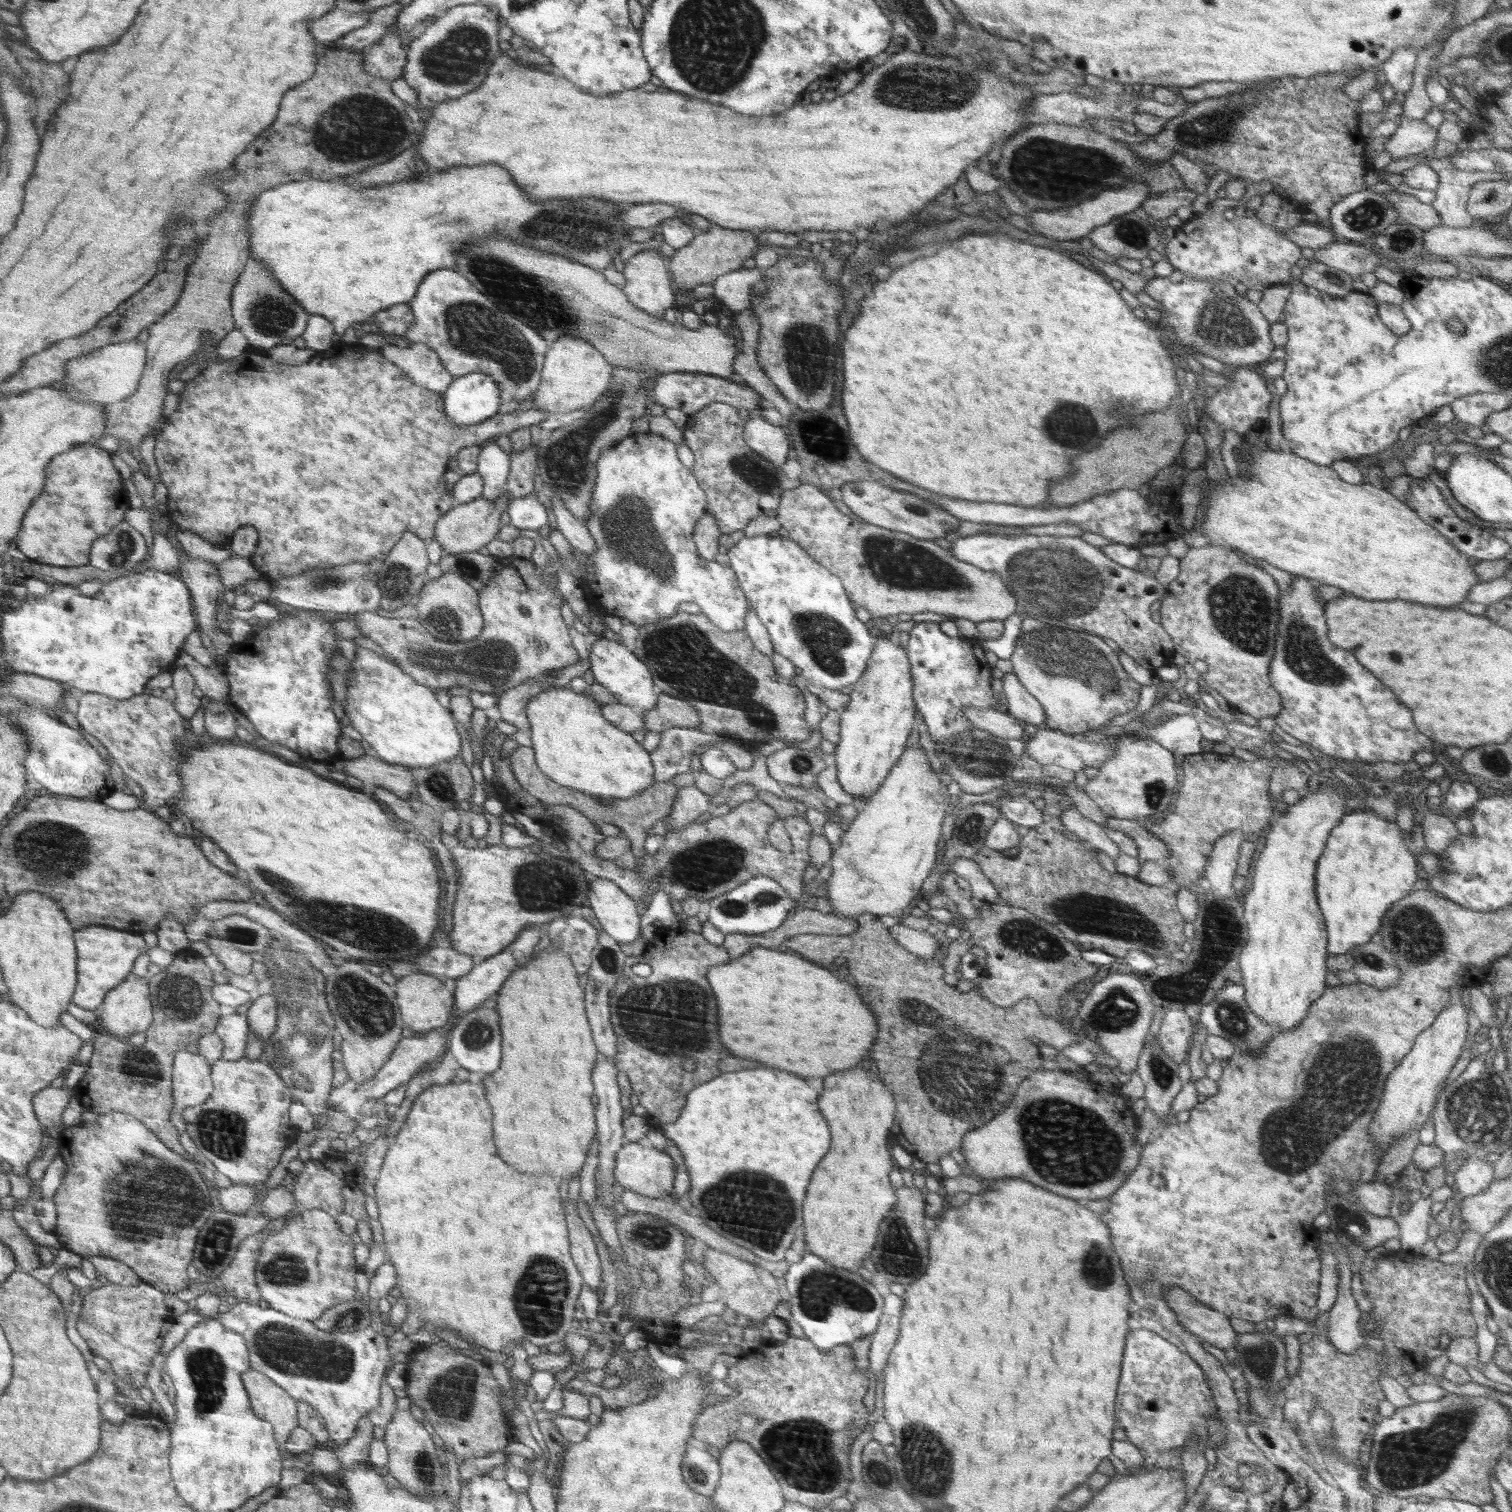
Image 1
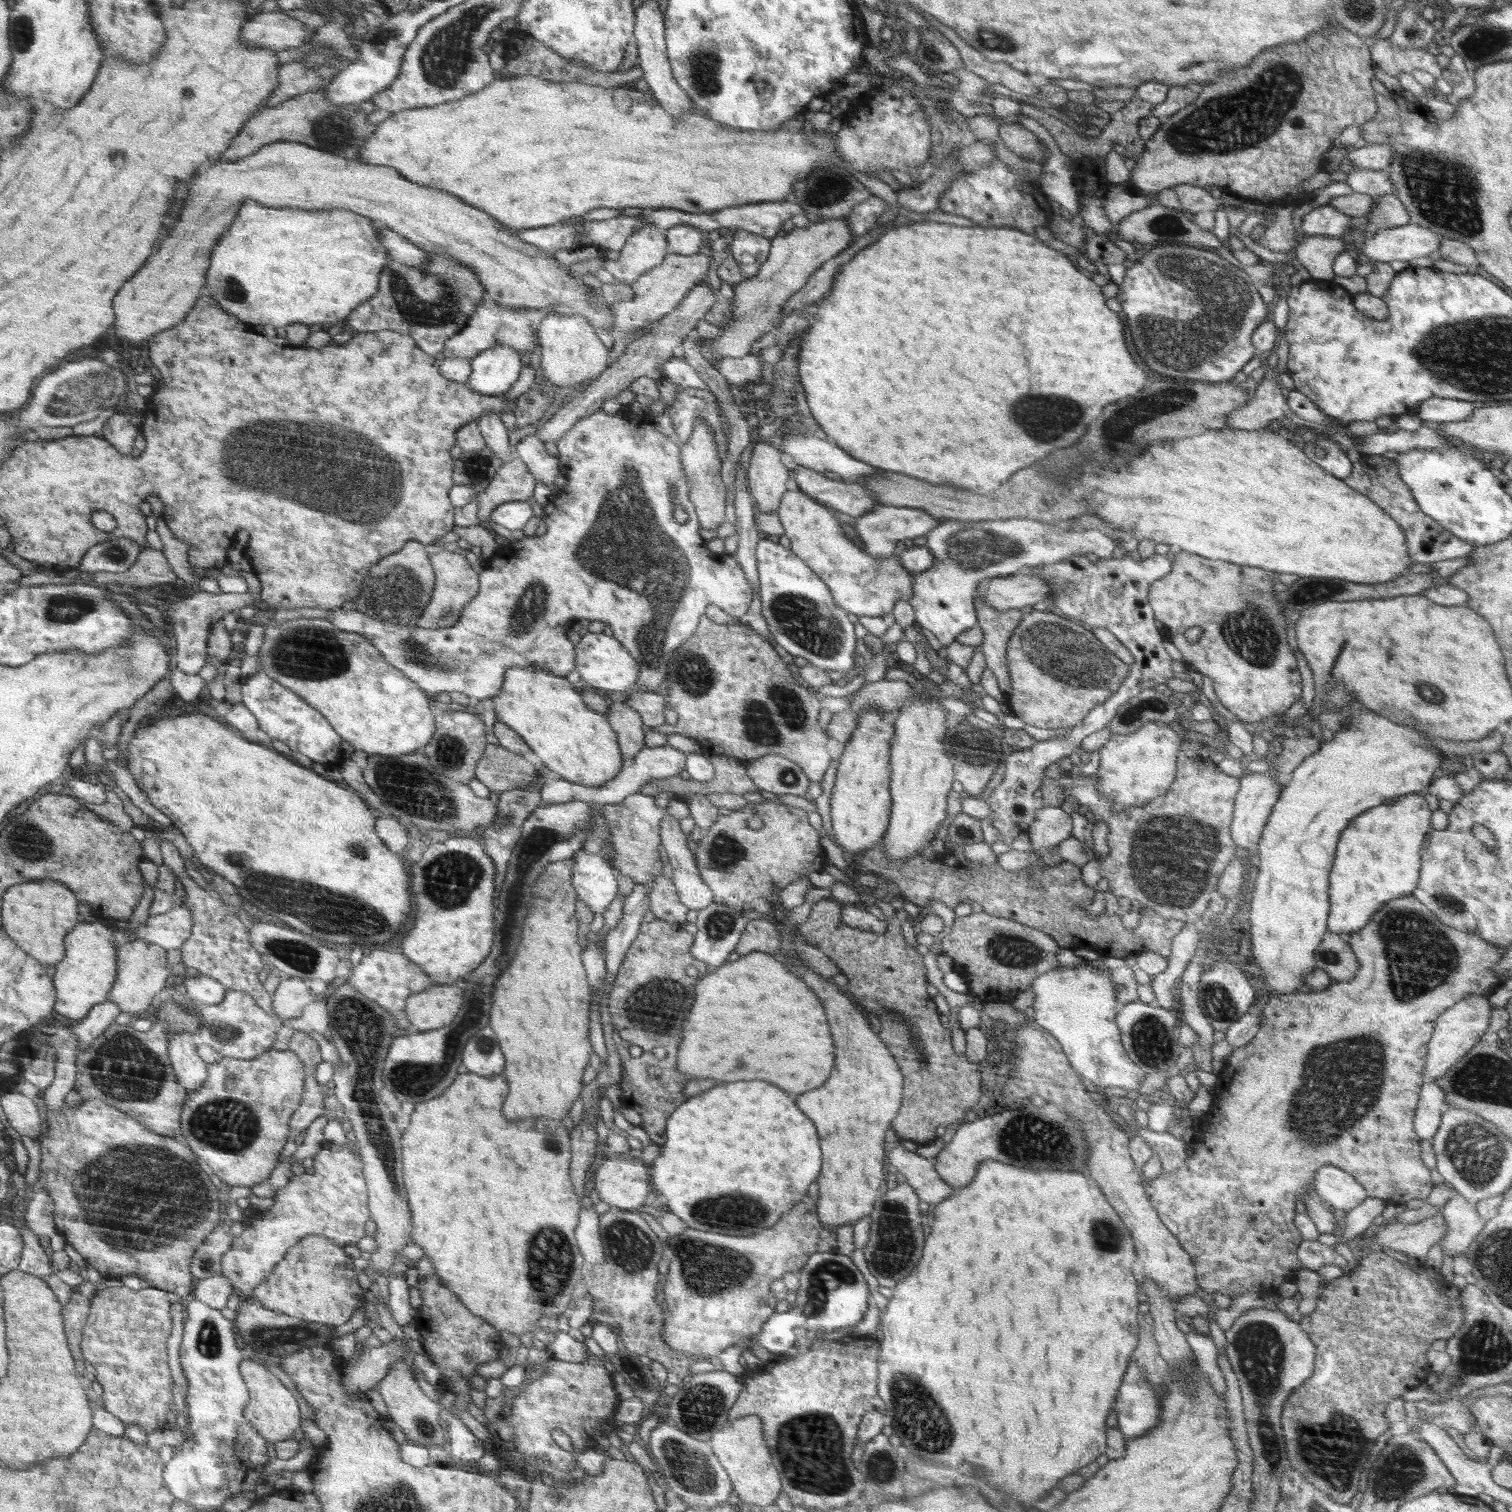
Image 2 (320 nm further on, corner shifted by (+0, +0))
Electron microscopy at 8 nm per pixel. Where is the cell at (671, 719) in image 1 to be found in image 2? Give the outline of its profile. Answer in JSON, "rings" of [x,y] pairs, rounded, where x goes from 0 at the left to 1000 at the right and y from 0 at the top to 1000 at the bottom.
{"rings":[[[418,458],[412,465],[421,470],[427,480],[433,481],[440,478],[439,476],[439,468],[441,465],[440,459]]]}

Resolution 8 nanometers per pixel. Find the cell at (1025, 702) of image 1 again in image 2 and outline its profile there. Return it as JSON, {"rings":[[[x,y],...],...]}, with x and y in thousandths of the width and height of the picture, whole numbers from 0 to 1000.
{"rings":[[[650,397],[647,397],[648,399],[645,399],[645,402],[648,402],[648,413],[646,413],[651,419],[651,425],[648,429],[653,442],[659,446],[661,456],[666,460],[671,457],[666,439],[666,429],[671,415],[678,406],[675,403],[661,405],[654,401]]]}

